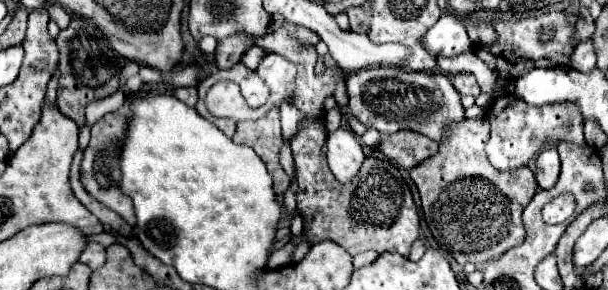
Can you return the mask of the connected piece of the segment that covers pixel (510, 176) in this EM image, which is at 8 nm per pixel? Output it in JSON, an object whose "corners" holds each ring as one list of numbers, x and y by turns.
{"corners":[[485,117,463,119,459,125,447,127,447,137,439,143,437,155,411,169,411,179,421,195,425,221,439,247,451,247,443,251,451,253,459,265,491,261,523,243,525,229,521,213,537,191,537,181,529,167,511,171,495,169,485,155,487,141,489,125]]}

